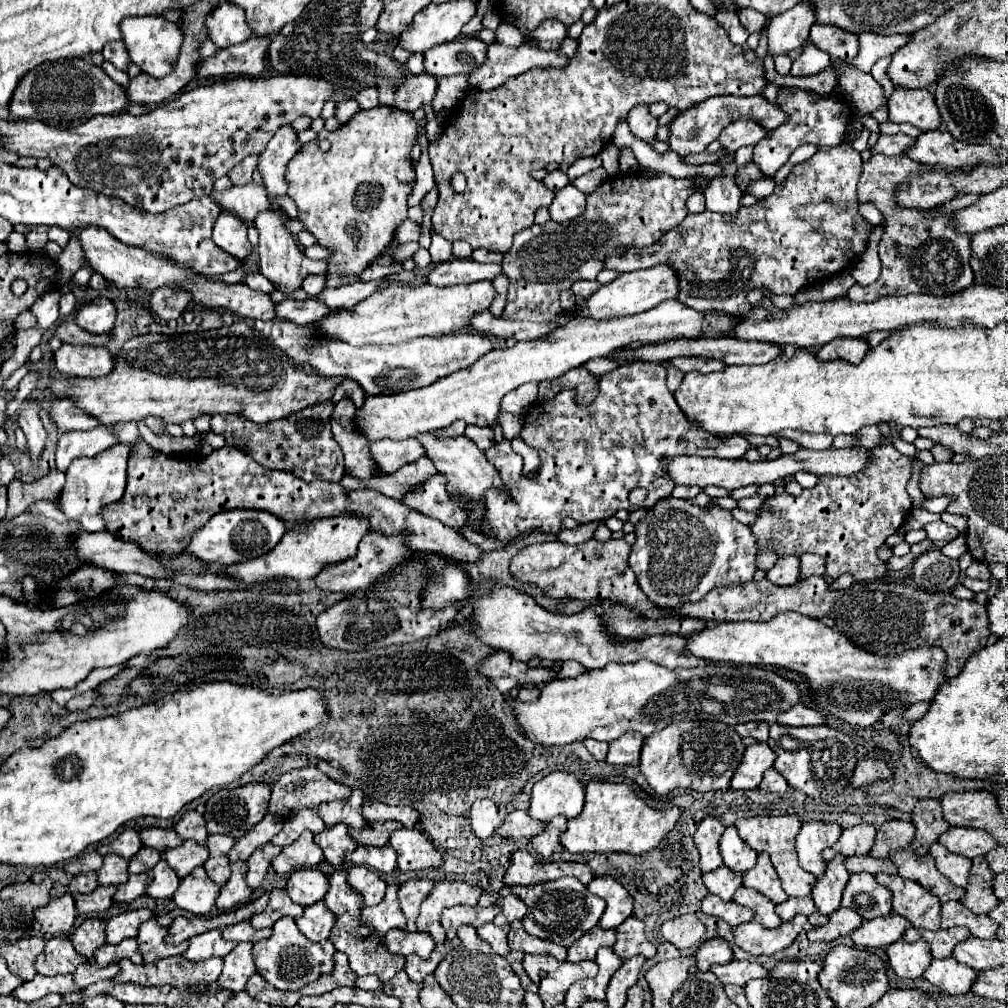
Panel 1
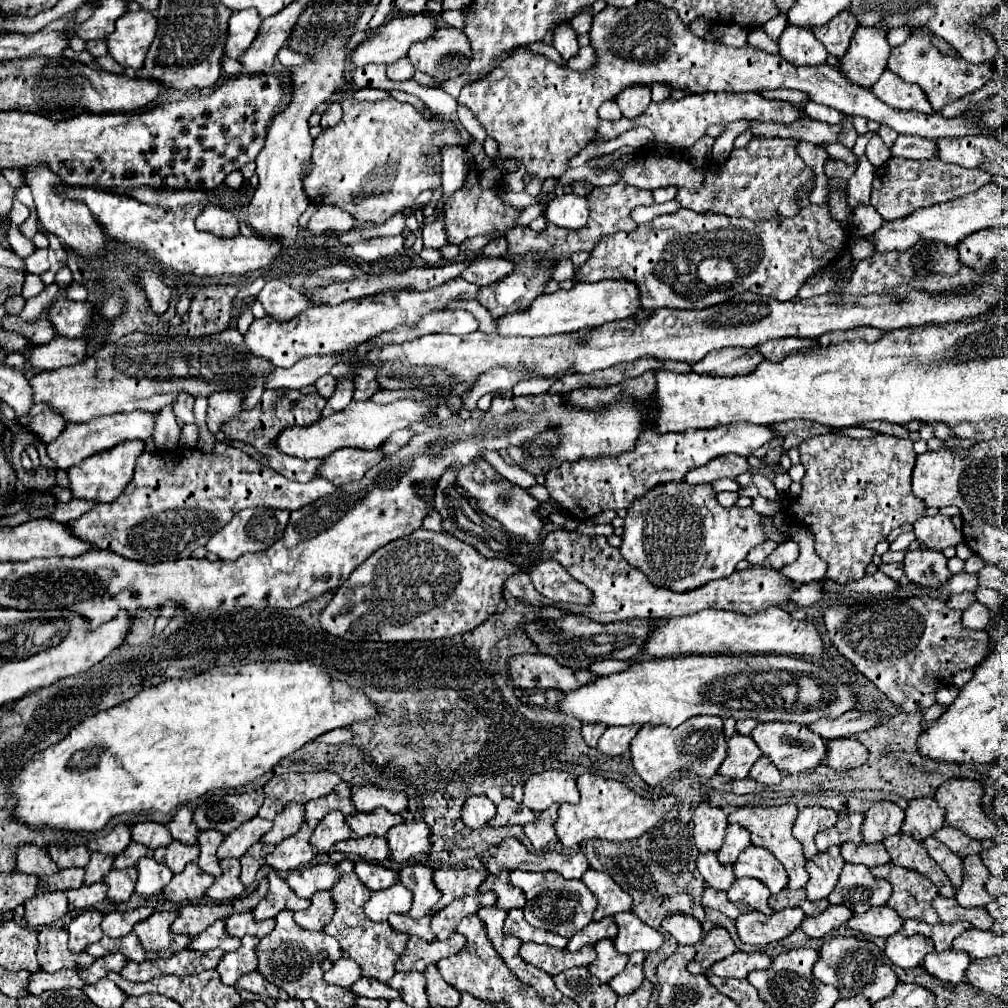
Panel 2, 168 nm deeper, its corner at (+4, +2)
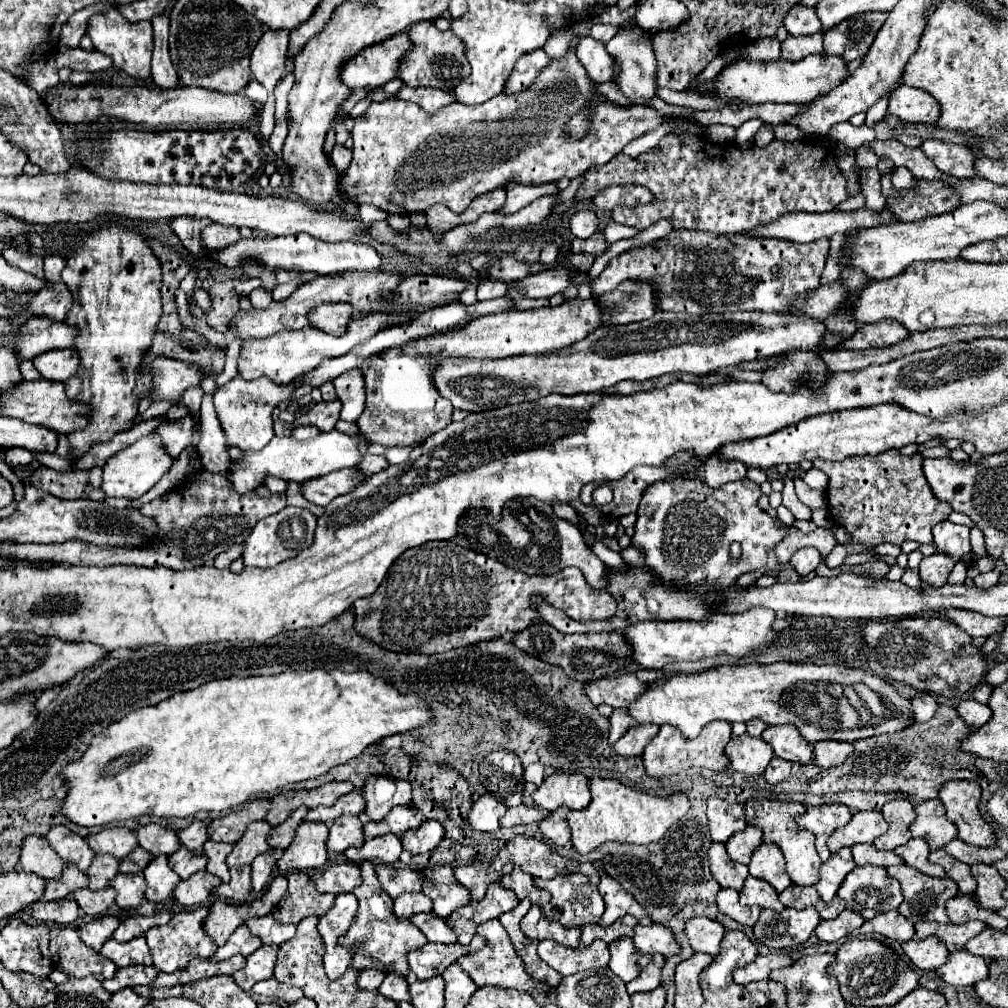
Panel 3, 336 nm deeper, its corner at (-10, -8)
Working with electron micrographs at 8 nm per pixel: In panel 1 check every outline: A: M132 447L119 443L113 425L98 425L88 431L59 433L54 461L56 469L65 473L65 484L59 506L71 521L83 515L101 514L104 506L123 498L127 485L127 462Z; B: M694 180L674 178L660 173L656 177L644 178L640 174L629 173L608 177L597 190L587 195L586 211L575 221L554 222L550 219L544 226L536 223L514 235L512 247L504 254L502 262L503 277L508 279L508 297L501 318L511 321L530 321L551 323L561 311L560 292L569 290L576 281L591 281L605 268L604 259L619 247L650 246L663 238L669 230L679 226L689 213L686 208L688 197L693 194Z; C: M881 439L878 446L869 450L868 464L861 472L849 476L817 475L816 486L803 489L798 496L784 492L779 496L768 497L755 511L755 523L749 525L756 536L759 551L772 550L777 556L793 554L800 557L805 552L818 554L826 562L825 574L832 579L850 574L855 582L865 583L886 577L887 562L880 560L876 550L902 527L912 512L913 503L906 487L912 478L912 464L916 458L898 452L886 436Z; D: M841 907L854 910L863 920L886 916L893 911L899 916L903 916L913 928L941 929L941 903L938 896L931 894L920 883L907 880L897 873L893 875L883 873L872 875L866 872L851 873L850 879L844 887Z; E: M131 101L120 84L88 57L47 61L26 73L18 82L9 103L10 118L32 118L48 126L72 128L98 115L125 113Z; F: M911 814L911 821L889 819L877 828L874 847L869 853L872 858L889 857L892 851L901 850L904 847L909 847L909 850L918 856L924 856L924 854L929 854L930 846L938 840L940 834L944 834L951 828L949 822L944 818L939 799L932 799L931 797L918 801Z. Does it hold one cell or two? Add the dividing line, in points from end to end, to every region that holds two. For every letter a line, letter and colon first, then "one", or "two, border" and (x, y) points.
A: two, border (119, 443), (115, 443), (100, 453), (77, 457), (69, 465), (65, 473)
B: one
C: one
D: two, border (874, 875), (873, 877), (890, 891), (891, 908), (893, 910)
E: one
F: two, border (911, 821), (914, 833), (908, 844), (909, 846)

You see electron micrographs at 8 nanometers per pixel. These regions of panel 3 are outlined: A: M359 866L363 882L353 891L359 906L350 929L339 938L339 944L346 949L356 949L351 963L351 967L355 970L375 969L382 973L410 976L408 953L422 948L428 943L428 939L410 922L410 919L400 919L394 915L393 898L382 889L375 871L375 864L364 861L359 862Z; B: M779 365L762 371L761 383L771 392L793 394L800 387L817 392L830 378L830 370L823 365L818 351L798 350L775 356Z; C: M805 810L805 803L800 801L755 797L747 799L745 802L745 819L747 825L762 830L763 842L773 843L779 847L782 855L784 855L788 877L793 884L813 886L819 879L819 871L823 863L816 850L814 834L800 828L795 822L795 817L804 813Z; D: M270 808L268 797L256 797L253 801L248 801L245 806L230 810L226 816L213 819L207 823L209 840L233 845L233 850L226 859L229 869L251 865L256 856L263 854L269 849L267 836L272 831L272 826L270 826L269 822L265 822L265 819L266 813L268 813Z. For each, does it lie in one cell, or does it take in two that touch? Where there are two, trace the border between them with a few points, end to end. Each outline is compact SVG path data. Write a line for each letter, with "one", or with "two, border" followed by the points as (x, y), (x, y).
A: one
B: one
C: one
D: two, border (264, 820), (253, 821), (232, 844)

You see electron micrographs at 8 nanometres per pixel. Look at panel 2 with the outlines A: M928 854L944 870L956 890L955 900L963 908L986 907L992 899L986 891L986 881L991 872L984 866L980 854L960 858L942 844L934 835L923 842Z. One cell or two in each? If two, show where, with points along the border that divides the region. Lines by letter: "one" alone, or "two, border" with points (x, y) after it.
A: two, border (963, 859), (962, 882), (956, 891)

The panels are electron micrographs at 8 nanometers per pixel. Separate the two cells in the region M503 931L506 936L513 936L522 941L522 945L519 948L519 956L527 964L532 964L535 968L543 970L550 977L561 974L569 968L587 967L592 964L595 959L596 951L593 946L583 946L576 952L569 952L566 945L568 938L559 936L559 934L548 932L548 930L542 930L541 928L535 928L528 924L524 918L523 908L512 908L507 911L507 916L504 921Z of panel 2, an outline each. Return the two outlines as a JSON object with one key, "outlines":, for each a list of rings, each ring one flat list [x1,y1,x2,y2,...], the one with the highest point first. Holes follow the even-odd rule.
{"outlines":[[[512,908,507,911,503,931,506,936,516,937,522,943,534,942,552,946,559,950,566,948,568,942,568,938,564,938,564,936,528,924,524,918,523,908]],[[526,942,519,948,519,956,527,964,532,964,553,977,569,968,590,966,595,959,596,951,593,946,588,945,576,952,569,952,567,948,559,950,544,944]]]}

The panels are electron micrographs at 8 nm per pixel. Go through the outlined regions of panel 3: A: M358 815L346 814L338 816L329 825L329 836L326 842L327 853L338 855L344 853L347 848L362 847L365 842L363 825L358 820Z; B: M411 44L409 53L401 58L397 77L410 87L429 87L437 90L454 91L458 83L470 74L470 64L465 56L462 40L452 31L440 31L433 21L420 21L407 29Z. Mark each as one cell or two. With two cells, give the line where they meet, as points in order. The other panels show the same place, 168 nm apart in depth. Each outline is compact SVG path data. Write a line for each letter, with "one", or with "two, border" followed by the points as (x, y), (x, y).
A: one
B: one

